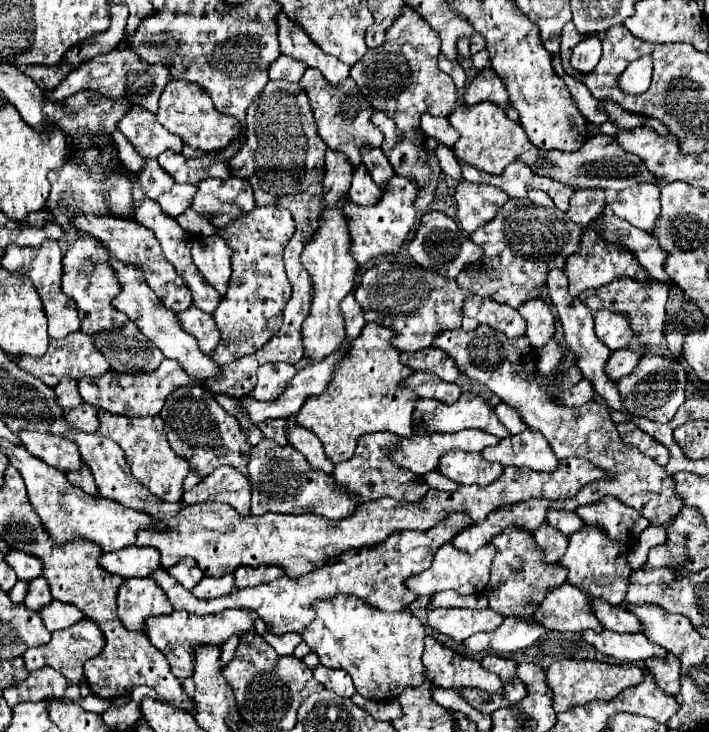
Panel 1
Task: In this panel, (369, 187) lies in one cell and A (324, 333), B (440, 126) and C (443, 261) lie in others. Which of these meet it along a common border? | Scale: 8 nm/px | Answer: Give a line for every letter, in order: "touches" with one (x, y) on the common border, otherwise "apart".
A: touches (350, 184)
B: apart
C: apart

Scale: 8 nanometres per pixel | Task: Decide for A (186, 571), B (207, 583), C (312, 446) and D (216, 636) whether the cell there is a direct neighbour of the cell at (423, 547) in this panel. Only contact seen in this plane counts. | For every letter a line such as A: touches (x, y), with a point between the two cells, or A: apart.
A: touches (177, 581)
B: touches (208, 599)
C: apart
D: touches (218, 612)

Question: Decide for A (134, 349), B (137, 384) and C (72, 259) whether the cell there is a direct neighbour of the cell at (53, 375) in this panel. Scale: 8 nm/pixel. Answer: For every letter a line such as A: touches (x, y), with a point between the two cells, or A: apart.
A: touches (101, 354)
B: touches (94, 376)
C: touches (86, 334)

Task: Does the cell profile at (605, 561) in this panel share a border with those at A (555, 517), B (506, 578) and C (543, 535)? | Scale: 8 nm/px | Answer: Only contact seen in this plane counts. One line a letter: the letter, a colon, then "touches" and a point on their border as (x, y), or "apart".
A: touches (577, 530)
B: touches (565, 568)
C: touches (565, 549)

